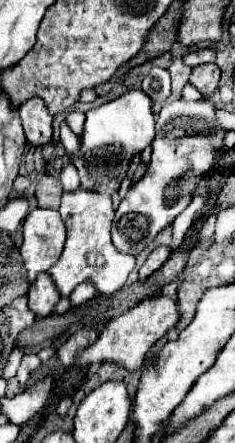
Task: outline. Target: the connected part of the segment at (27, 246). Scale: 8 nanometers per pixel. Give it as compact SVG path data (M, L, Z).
M49 208L31 210L23 222L23 244L19 248L23 264L29 272L29 282L35 282L37 274L47 272L59 260L63 246L65 246L65 224L63 224L59 212L49 210Z

